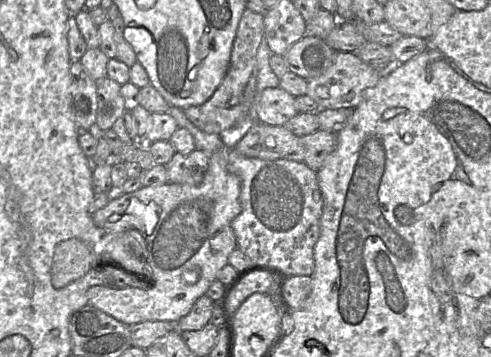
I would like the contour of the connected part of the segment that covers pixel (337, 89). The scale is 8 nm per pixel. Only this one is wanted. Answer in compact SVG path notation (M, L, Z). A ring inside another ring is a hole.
M337 51L332 65L327 71L308 80L307 95L320 109L354 109L361 101L363 92L374 87L383 73L363 62L356 53Z

